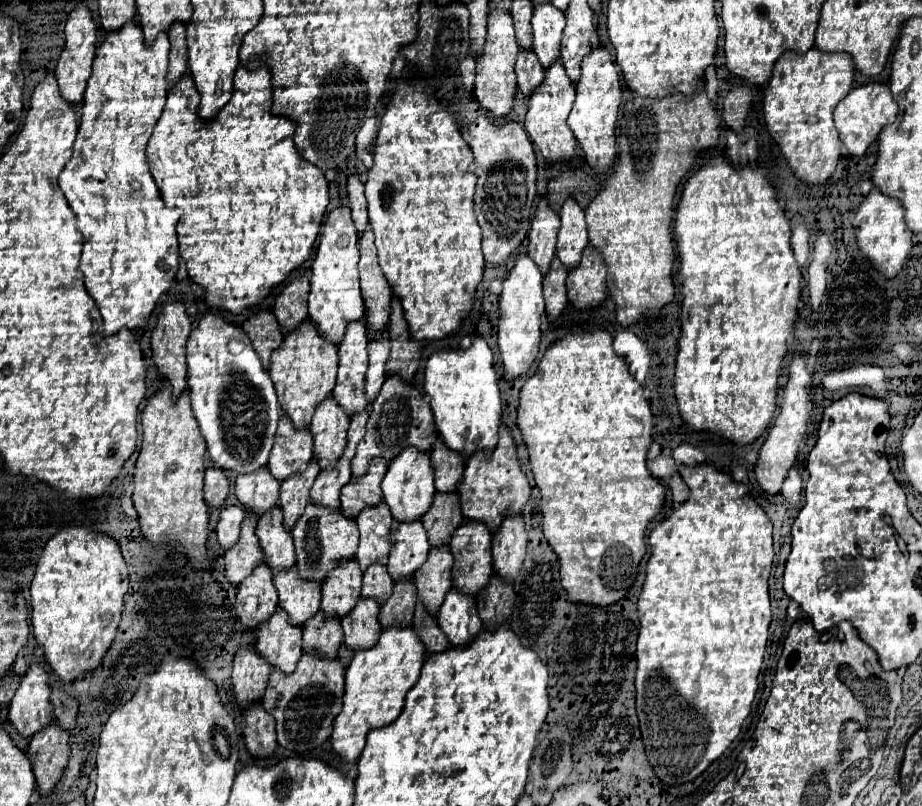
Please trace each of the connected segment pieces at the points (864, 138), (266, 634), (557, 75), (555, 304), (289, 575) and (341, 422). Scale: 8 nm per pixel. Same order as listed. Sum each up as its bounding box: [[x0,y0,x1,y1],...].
[[833,81,899,155],[257,611,301,673],[523,59,577,161],[543,255,567,317],[275,565,321,625],[311,395,349,469]]

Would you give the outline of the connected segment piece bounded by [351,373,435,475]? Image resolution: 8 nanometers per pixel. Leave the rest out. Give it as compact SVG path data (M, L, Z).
M395 373L387 375L383 389L373 403L373 411L367 423L367 435L359 443L357 453L353 457L351 463L353 475L363 475L371 459L385 457L391 461L395 455L399 455L399 451L403 451L409 445L427 451L431 447L429 435L433 433L433 429L435 429L435 421L433 421L431 407L425 401L425 395L411 383L405 383L399 375Z

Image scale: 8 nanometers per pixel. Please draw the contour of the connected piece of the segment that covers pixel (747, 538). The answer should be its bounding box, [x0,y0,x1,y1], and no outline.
[635,463,775,785]

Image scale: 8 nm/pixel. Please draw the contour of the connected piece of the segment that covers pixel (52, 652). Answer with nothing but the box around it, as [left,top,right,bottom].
[31,525,127,681]

